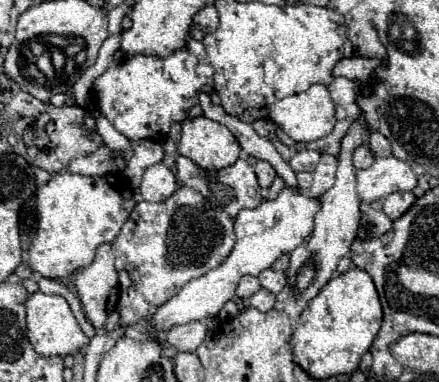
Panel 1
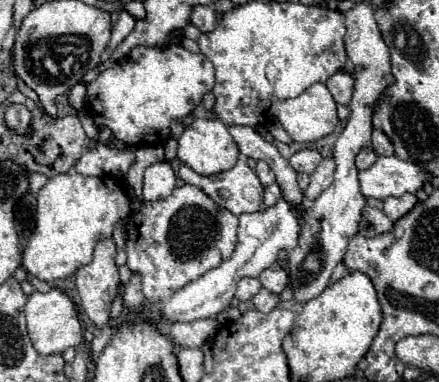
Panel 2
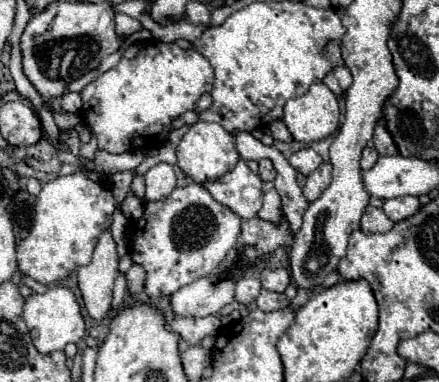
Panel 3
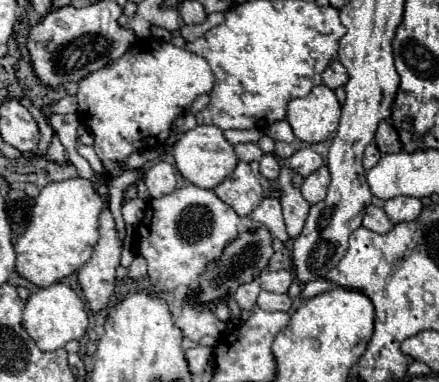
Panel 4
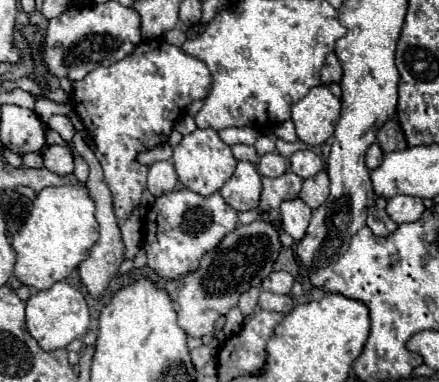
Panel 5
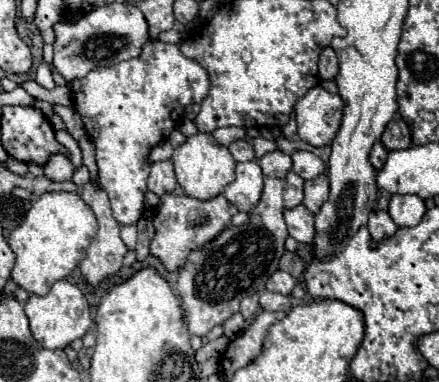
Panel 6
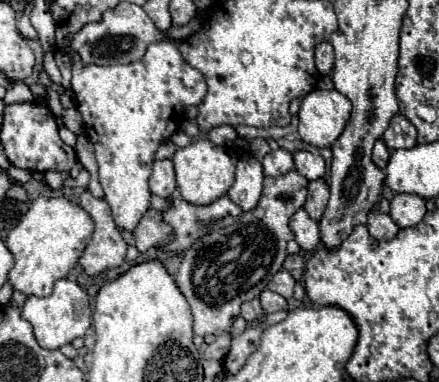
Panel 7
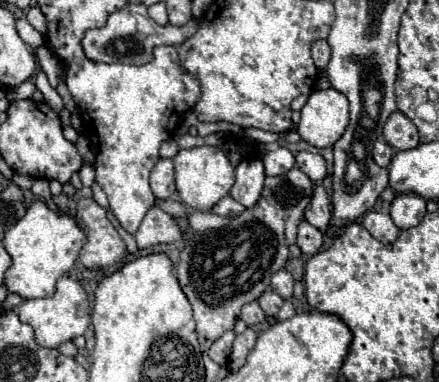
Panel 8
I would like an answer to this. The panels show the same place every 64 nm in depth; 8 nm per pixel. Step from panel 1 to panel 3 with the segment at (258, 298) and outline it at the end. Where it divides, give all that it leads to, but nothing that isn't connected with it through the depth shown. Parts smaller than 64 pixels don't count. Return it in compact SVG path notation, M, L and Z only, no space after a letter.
M262 290L256 298L256 306L264 312L280 310L280 308L286 308L288 304L290 304L290 300L286 298L286 294L276 294L276 292L268 292L268 290Z

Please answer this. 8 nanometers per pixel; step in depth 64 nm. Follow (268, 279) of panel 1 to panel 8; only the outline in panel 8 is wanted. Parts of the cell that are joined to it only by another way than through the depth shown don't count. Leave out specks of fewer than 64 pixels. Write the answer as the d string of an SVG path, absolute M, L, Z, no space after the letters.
M278 270L272 276L272 290L286 300L292 298L292 286L294 286L294 278L288 274L288 270Z

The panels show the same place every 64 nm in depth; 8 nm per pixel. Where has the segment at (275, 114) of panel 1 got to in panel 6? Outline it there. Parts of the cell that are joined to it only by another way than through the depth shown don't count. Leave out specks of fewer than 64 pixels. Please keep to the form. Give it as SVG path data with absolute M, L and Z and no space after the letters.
M312 88L304 98L296 102L298 136L312 146L326 146L340 130L340 116L344 100L340 94L326 92L324 88Z

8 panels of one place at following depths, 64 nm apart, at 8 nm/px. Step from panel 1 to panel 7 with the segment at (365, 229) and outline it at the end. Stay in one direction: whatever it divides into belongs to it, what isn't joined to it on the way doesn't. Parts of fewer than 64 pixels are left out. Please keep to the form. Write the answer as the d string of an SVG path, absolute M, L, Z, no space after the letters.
M370 212L366 226L368 226L368 232L376 240L392 240L398 234L398 230L400 230L394 224L394 220L388 214L382 214L382 212Z

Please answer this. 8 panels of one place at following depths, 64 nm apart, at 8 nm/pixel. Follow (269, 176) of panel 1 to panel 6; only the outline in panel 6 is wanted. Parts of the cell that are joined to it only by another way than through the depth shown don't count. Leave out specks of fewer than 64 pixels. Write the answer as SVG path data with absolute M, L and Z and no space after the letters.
M274 150L274 152L268 152L264 158L260 158L260 166L262 166L264 176L280 178L290 172L292 158L290 158L290 154L286 154L282 150Z

